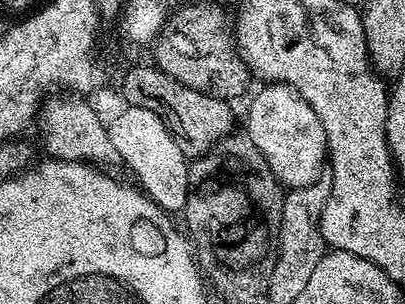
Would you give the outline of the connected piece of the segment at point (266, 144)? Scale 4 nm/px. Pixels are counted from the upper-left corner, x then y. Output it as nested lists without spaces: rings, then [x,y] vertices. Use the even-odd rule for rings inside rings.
[[[267,84],[255,95],[247,110],[245,133],[257,144],[261,156],[269,164],[273,176],[284,187],[296,190],[318,180],[327,158],[325,128],[317,120],[317,112],[298,92],[282,84]]]

